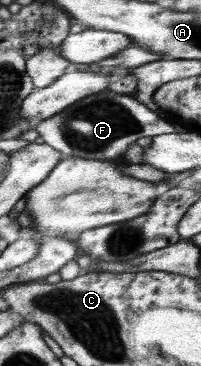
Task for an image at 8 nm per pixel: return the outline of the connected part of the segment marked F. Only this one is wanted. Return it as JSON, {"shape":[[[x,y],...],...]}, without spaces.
{"shape":[[[109,88],[92,92],[89,96],[75,101],[55,116],[38,122],[34,128],[45,143],[60,152],[61,159],[75,156],[92,161],[111,161],[120,158],[139,138],[177,133],[173,123],[159,117],[135,96],[117,94]]]}

